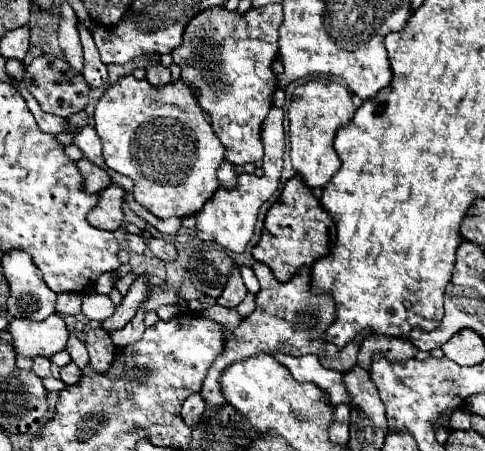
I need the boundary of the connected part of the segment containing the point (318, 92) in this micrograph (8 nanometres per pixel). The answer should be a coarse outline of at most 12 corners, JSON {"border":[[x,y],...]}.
{"border":[[312,79],[288,107],[290,157],[320,191],[354,115],[346,85]]}

